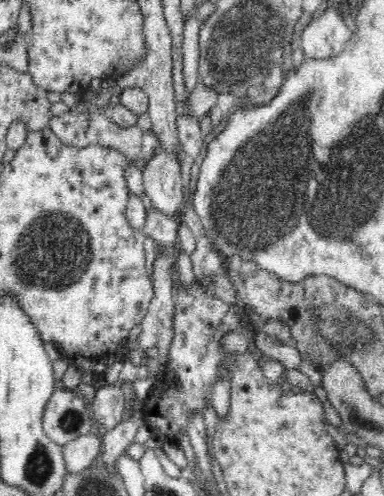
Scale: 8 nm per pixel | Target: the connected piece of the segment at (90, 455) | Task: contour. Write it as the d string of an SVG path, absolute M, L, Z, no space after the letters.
M93 430L87 436L76 438L64 449L65 474L79 473L96 463L101 454L101 437Z

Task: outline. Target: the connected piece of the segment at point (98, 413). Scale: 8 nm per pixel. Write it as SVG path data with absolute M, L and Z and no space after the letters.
M102 386L96 389L94 401L90 405L93 419L106 428L114 428L123 418L125 402L120 386Z

